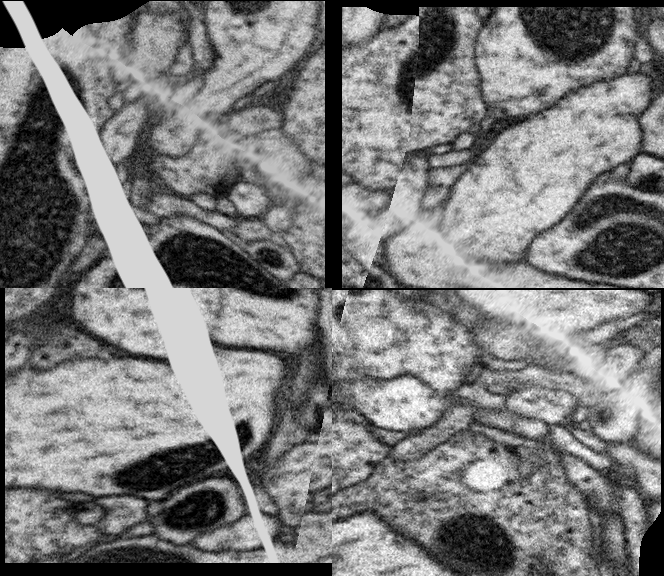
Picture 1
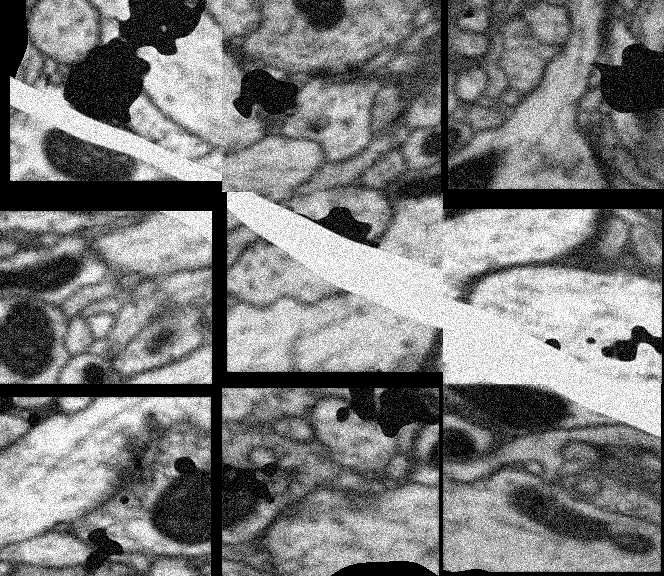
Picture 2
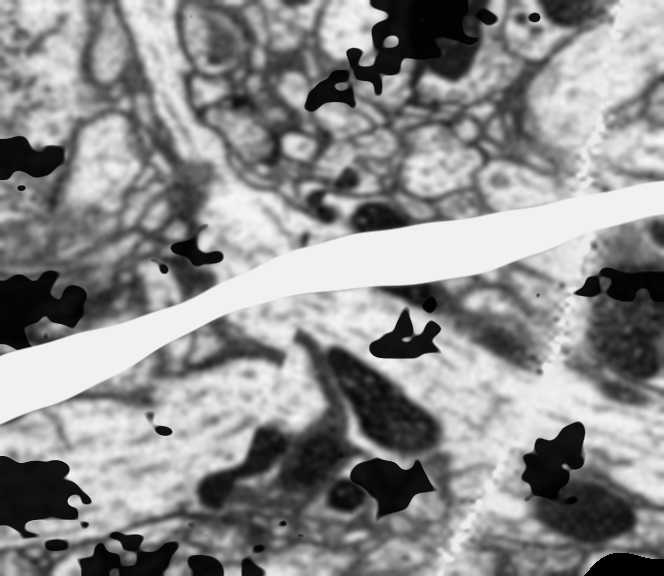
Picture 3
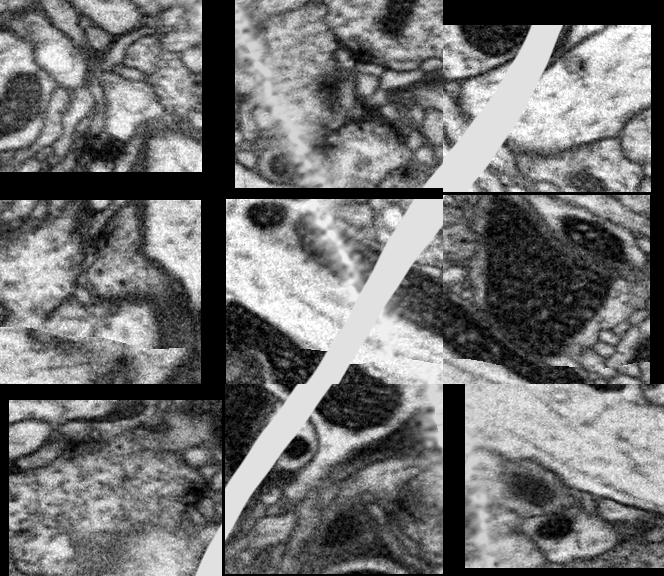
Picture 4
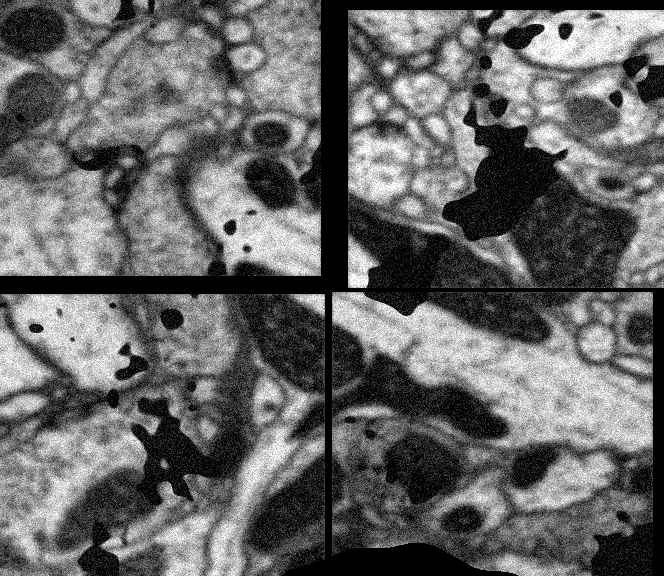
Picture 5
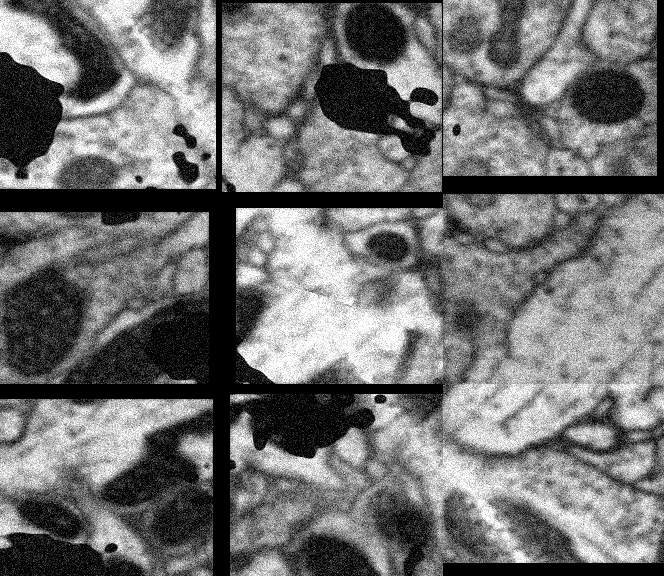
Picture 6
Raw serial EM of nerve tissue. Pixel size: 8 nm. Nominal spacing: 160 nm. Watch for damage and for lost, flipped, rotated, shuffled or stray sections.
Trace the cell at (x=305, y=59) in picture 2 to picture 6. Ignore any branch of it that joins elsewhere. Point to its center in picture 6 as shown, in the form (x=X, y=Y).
(x=263, y=39)

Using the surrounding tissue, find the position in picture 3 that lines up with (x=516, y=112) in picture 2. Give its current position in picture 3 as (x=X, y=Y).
(x=251, y=180)

